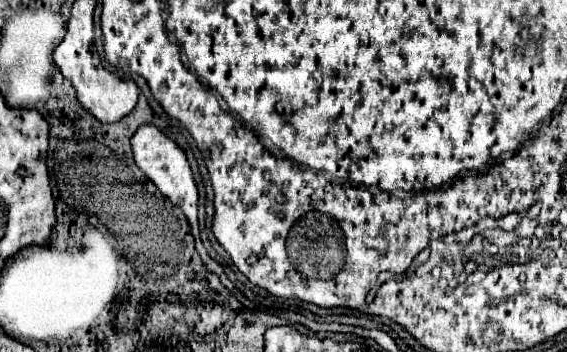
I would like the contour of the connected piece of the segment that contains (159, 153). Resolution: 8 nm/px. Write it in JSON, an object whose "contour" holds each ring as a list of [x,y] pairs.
{"contour":[[[141,125],[135,135],[131,137],[131,147],[133,147],[133,155],[135,155],[135,163],[139,165],[139,169],[157,185],[157,189],[169,197],[175,205],[179,205],[189,221],[191,233],[199,243],[199,219],[197,219],[197,201],[199,201],[199,191],[193,179],[193,171],[189,167],[189,161],[183,153],[183,149],[179,149],[179,145],[169,139],[161,129],[157,129],[155,125]]]}

